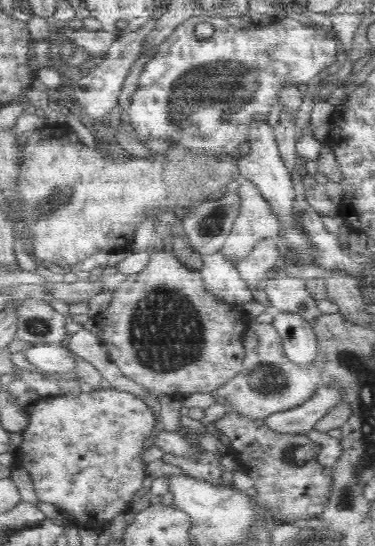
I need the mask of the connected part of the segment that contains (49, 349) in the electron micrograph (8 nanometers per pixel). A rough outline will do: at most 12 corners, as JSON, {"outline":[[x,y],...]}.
{"outline":[[31,344],[20,351],[39,371],[71,370],[65,344]]}

